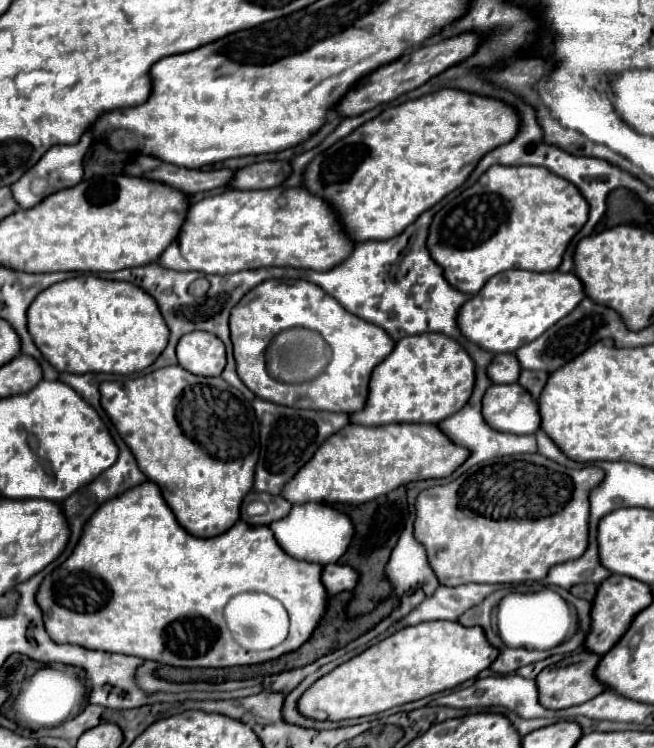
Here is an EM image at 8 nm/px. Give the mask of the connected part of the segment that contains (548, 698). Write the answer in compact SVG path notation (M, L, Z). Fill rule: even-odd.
M574 652L574 662L572 664L552 664L548 668L544 668L536 682L538 682L538 692L540 692L540 704L550 708L550 710L562 710L562 708L570 708L582 702L592 700L594 696L598 696L600 692L606 690L606 686L596 678L596 666L600 662L602 656L594 654L594 652Z

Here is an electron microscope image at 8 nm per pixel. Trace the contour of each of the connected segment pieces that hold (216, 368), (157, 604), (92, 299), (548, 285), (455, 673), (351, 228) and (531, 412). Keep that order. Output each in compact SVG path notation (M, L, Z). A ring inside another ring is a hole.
M190 332L180 338L178 362L198 376L220 376L226 366L226 346L210 332Z
M144 482L108 500L94 512L72 556L46 576L36 598L44 612L46 630L58 644L66 642L90 650L130 654L168 666L226 668L280 658L298 650L312 636L328 606L322 568L322 564L288 556L268 526L250 526L240 520L220 536L196 538L178 524L162 498L160 486L156 482ZM240 592L264 592L284 604L290 616L290 634L282 644L264 652L252 652L244 650L232 638L224 620L224 606Z
M76 276L58 282L36 296L28 308L28 330L46 356L46 360L58 372L86 374L86 372L108 372L108 374L134 374L148 368L166 348L170 330L158 312L158 302L140 290L132 282L102 280L98 276Z
M506 270L504 274L490 278L486 286L460 308L458 324L464 336L484 350L516 352L570 314L584 298L584 286L574 272Z
M460 622L406 626L316 680L302 694L298 708L304 716L334 722L378 714L476 678L482 670L490 668L498 654L500 650L488 642L484 630L478 626L466 628Z
M442 88L418 100L386 108L380 116L354 130L346 140L316 156L304 174L304 186L326 198L340 214L344 230L354 242L388 240L410 226L422 212L438 204L446 194L466 182L474 164L486 152L510 142L518 134L518 112L496 98L470 94L456 88Z
M494 384L484 394L482 414L500 432L534 434L540 428L538 402L520 384Z

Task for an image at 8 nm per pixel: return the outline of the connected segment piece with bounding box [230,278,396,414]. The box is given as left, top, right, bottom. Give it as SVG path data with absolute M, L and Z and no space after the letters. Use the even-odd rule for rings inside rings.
M270 280L270 282L262 282L258 286L254 286L234 308L230 314L230 332L232 332L232 344L234 344L234 360L238 364L238 376L242 378L242 382L258 396L276 404L286 404L286 406L294 406L294 408L314 408L314 410L326 410L326 412L346 412L346 414L354 414L360 412L366 406L366 398L368 398L368 382L370 382L370 374L372 370L394 350L394 340L390 338L390 334L384 328L378 328L376 324L370 324L350 312L346 312L330 294L326 294L320 286L306 282L306 280ZM292 326L302 326L302 328L310 328L320 332L320 336L328 342L328 346L332 348L332 358L330 364L326 366L326 370L316 376L314 380L308 382L300 382L300 384L286 384L286 382L278 382L274 378L268 376L266 370L266 346L270 344L270 340L274 338L274 334L280 334L282 330L288 330Z

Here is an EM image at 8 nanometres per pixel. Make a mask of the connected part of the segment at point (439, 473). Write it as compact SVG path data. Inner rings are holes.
M348 424L346 428L342 428L342 432L330 436L326 444L322 444L322 448L318 448L312 460L304 464L304 468L294 476L294 480L290 480L290 484L286 484L282 496L292 504L304 504L310 500L326 504L334 502L364 504L414 480L450 476L458 466L462 466L468 460L468 456L470 450L454 444L436 424L386 424L386 426Z

